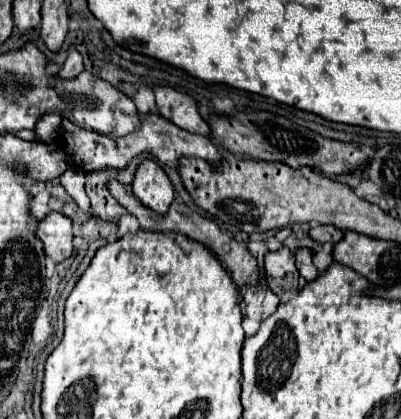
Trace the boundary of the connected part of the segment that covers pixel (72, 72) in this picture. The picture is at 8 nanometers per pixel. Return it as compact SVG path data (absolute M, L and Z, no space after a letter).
M71 48L69 58L57 76L65 80L65 78L75 78L79 72L83 72L83 60L81 60L81 54L75 48Z

